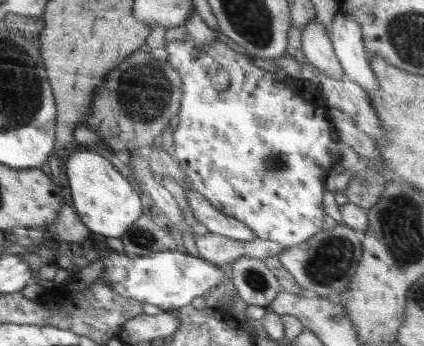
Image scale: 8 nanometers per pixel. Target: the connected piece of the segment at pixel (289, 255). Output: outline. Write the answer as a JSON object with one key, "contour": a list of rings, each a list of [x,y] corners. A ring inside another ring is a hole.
{"contour":[[[338,223],[333,229],[322,229],[307,241],[285,248],[277,256],[281,265],[293,275],[296,282],[309,294],[321,297],[343,294],[349,290],[351,278],[362,258],[361,237],[357,234],[347,225]]]}

